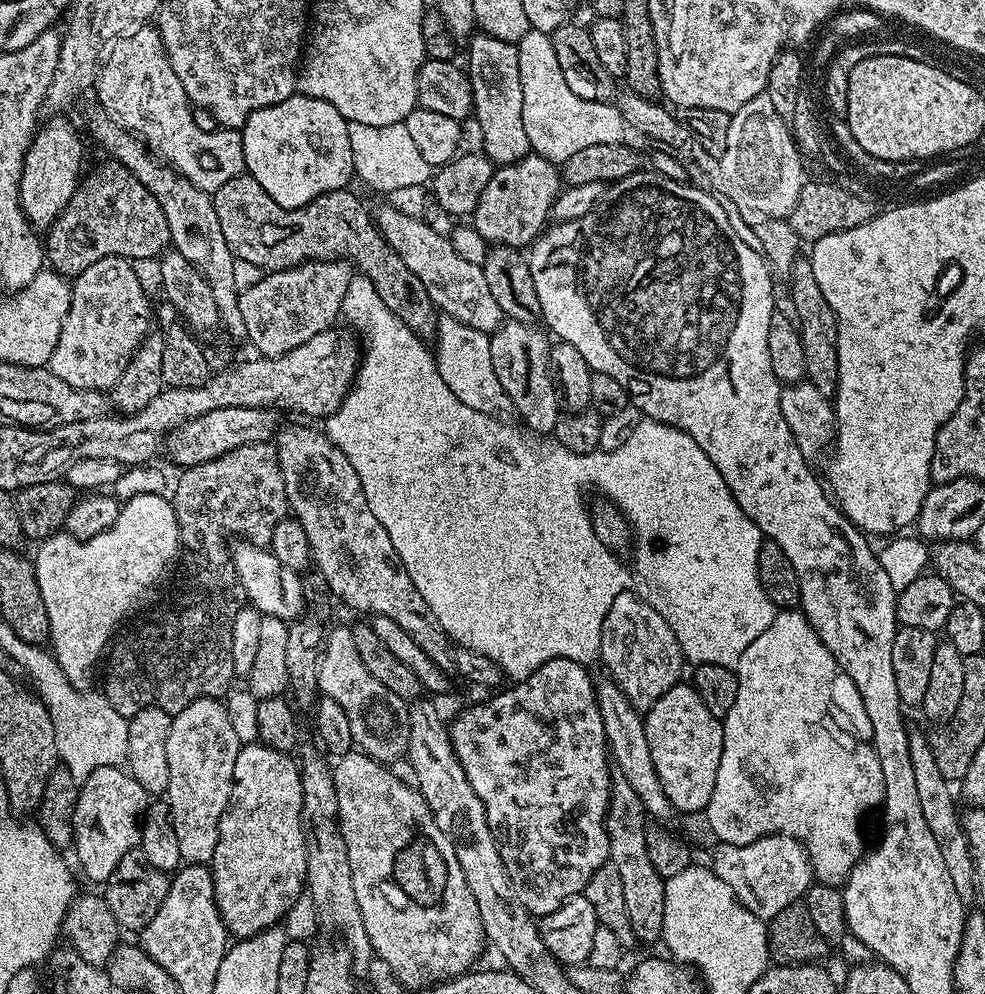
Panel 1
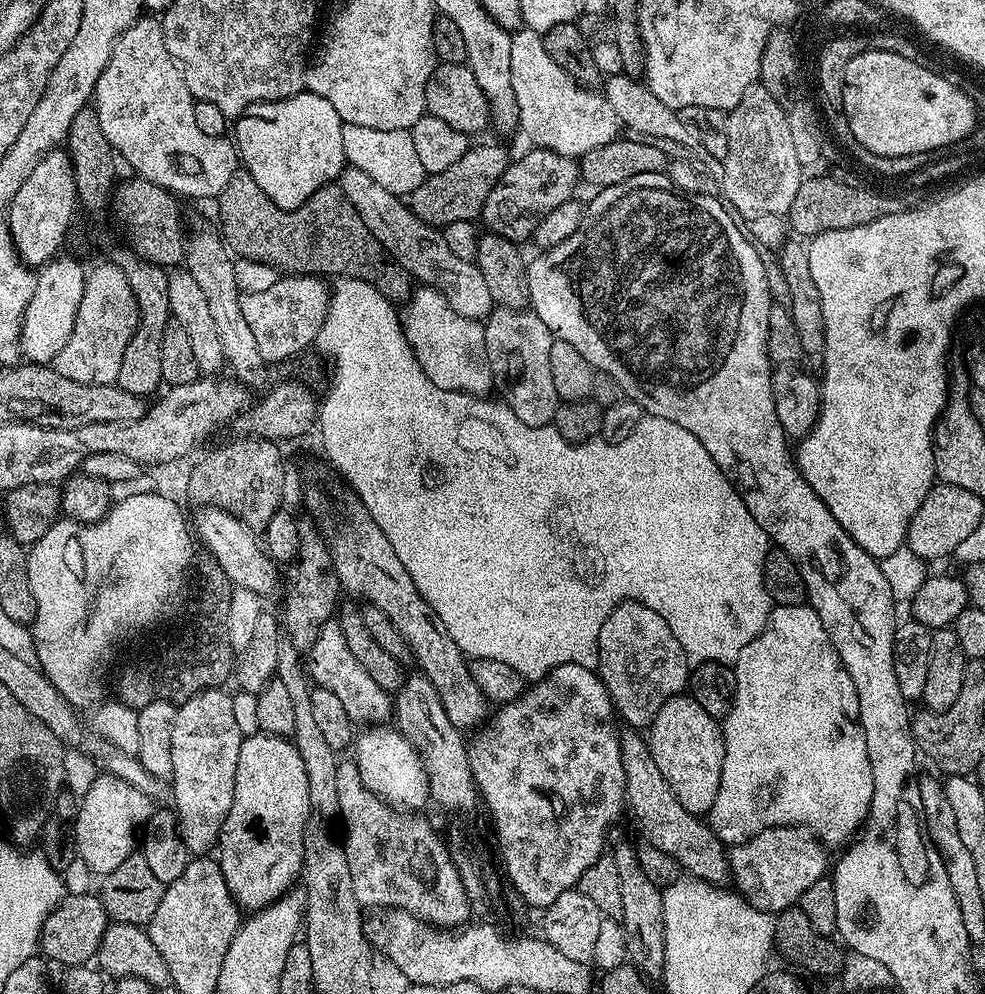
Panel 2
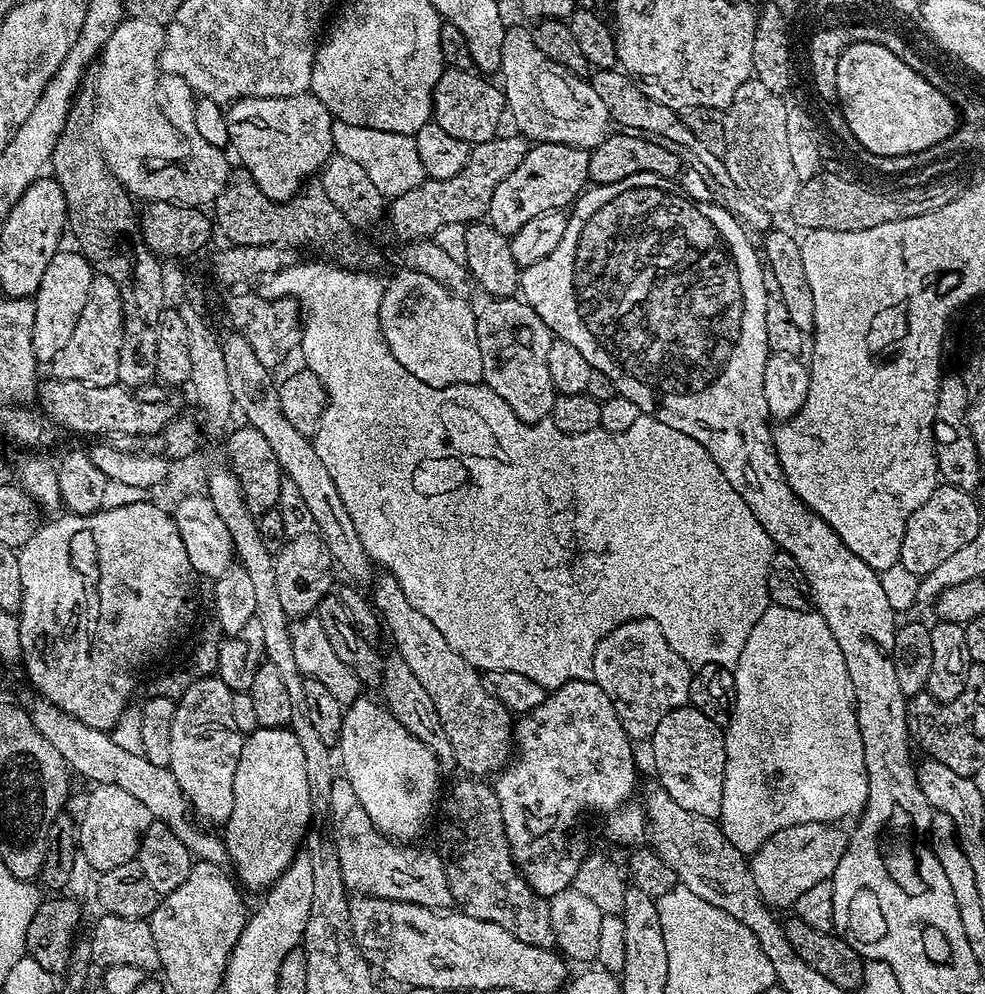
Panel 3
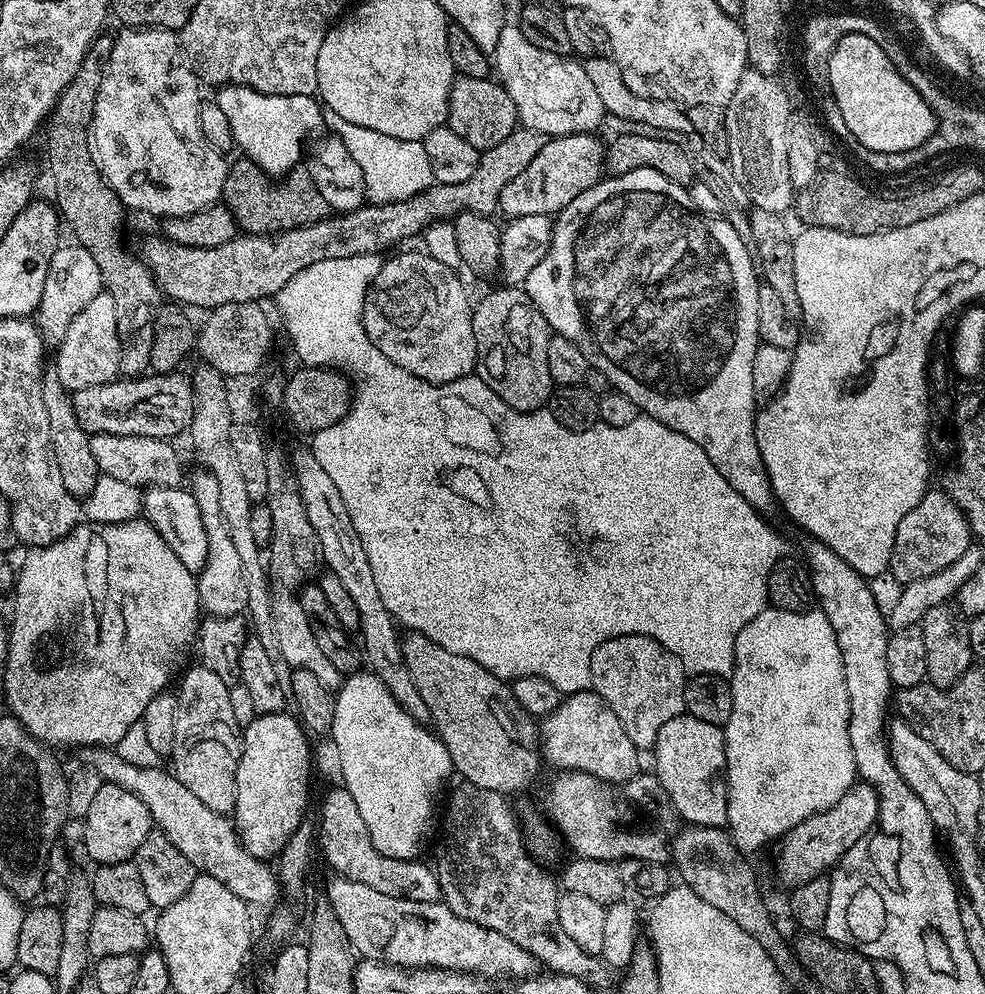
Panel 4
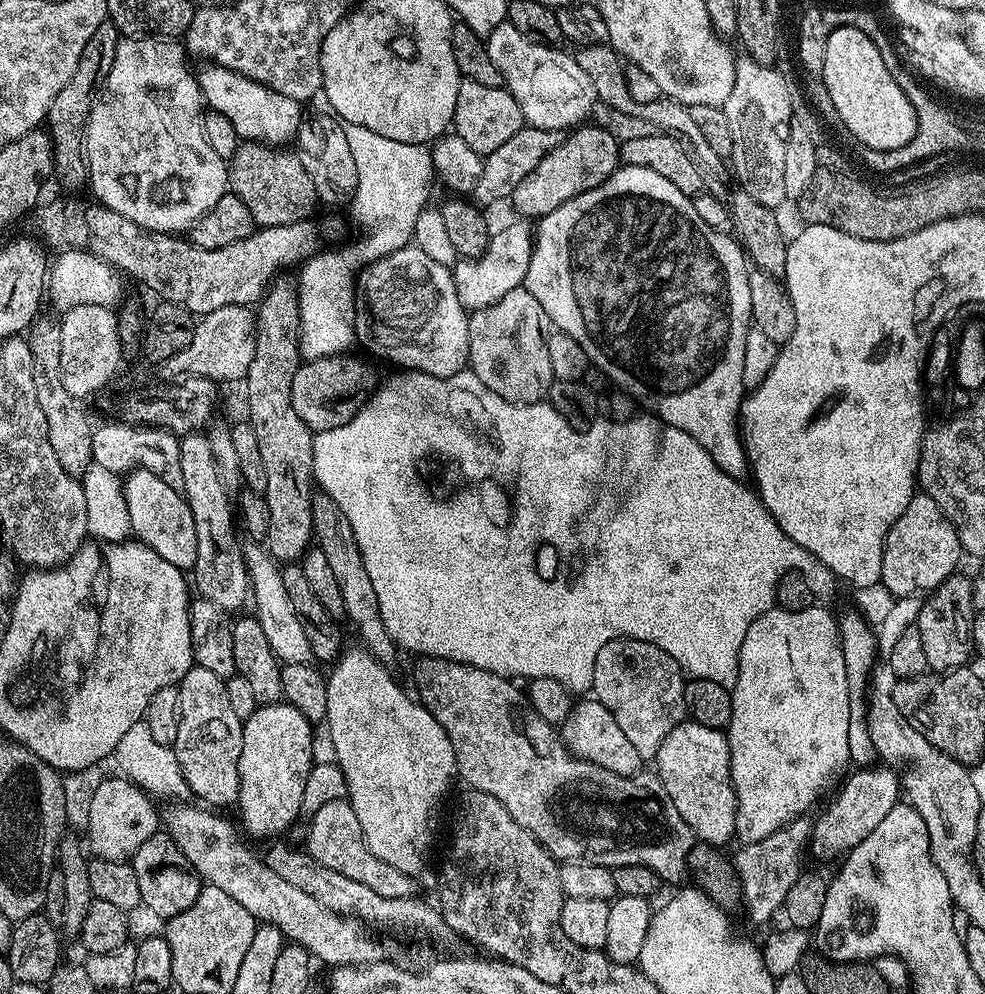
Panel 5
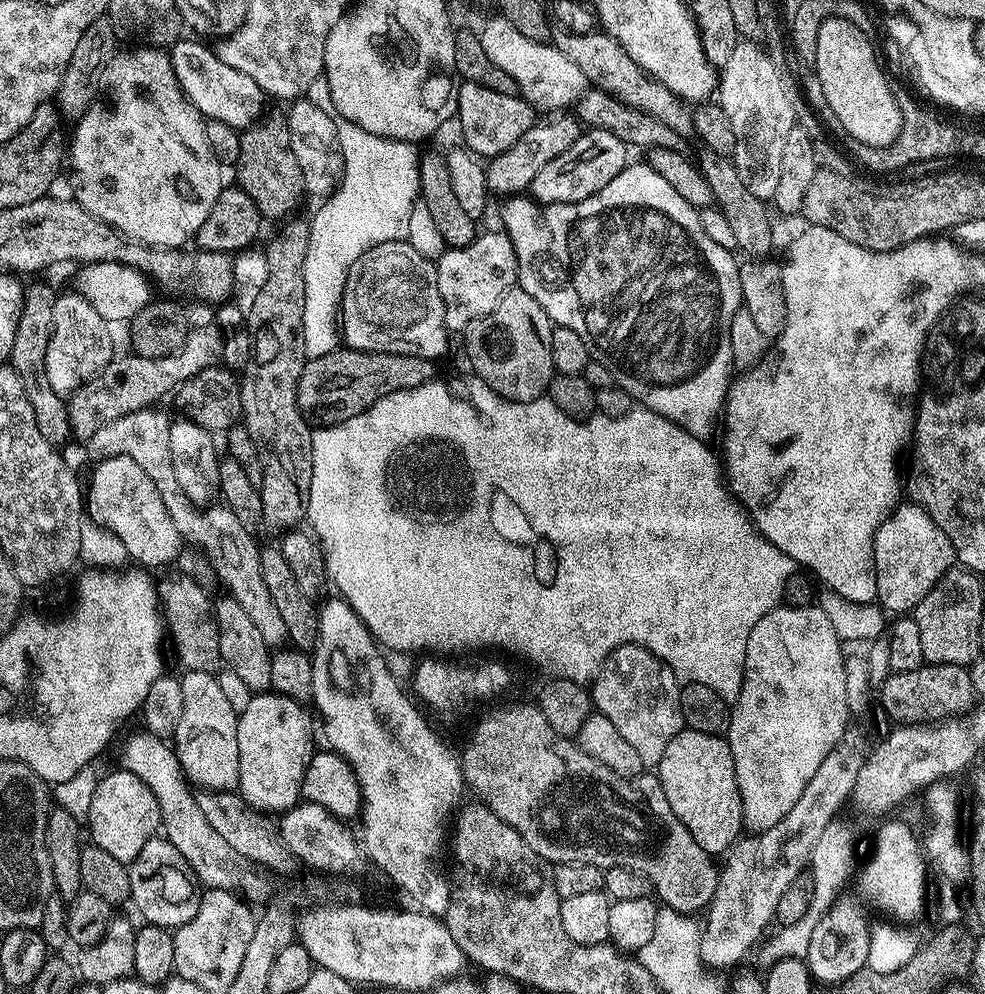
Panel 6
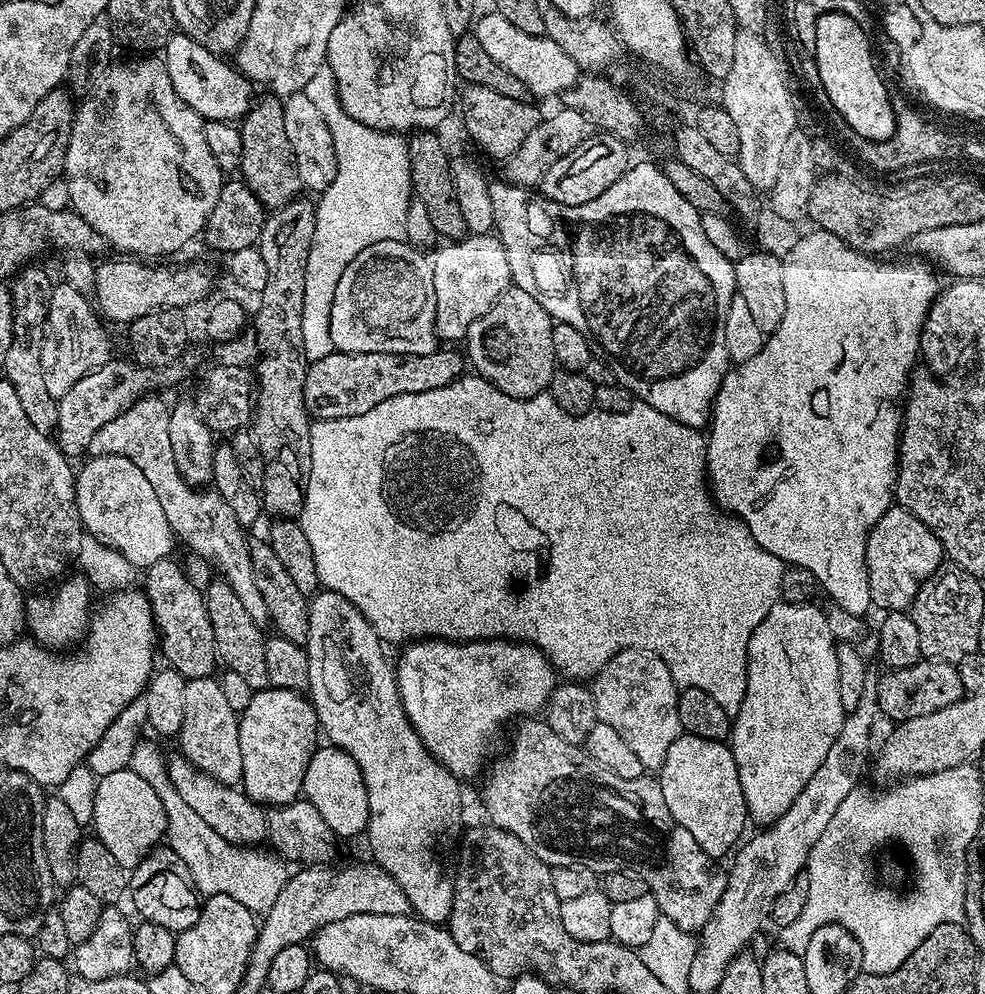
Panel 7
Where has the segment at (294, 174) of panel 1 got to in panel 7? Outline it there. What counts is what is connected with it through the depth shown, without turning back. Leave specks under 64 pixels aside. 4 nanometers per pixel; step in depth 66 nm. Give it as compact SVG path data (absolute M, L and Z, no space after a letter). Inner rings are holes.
M173 34L162 49L162 59L174 82L174 90L186 106L190 106L205 120L239 122L244 119L254 99L254 85L239 68L228 64L227 59L206 50L198 42L183 34Z

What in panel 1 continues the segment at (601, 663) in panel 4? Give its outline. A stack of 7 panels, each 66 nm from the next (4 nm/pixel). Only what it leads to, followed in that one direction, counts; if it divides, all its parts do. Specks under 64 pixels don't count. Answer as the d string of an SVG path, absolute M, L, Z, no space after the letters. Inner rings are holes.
M629 590L618 594L610 610L606 610L606 618L602 622L600 635L599 659L604 660L607 675L626 694L632 707L647 710L676 684L681 683L680 671L686 668L684 651L680 648L678 638L674 638L674 630L658 614L658 610L649 604L643 596Z

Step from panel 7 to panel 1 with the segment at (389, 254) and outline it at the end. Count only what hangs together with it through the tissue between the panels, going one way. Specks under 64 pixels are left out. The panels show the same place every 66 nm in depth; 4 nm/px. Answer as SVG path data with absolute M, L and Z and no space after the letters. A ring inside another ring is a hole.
M441 315L434 333L434 357L436 372L446 382L446 386L470 410L478 410L487 416L507 417L513 411L506 390L502 390L502 382L498 382L498 374L494 374L494 362L490 362L490 336L487 332L479 332L454 318Z

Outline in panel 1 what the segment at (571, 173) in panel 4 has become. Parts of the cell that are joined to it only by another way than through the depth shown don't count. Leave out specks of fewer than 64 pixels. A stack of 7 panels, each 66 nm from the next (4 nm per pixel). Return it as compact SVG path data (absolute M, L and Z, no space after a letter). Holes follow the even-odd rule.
M535 154L523 156L521 160L512 164L501 164L493 171L490 182L486 182L486 190L482 190L482 198L478 198L478 206L472 211L470 224L489 245L527 249L535 244L545 231L552 215L552 204L561 191L562 172L553 161Z

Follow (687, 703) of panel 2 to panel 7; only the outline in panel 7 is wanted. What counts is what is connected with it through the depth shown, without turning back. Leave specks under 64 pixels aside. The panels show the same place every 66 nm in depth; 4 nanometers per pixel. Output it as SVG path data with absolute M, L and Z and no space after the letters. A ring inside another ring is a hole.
M681 734L666 750L666 762L658 770L658 779L662 798L666 798L666 807L678 826L682 826L694 837L694 842L702 846L707 856L721 858L733 851L741 843L740 835L744 827L749 827L748 807L746 798L742 794L742 782L738 778L738 766L734 762L734 754L731 747L723 740L711 740L710 738L698 738Z

